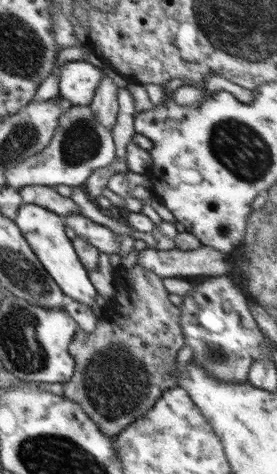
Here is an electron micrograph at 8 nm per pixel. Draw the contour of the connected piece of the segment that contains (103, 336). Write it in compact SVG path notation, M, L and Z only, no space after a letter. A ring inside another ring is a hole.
M135 264L132 265L132 267L128 267L128 269L120 266L116 269L115 289L117 290L116 297L114 297L113 301L110 301L108 307L105 308L104 314L97 318L94 331L88 333L78 328L75 333L72 343L69 345L70 355L72 355L75 361L74 375L67 382L63 383L64 397L74 403L78 403L83 408L83 411L86 412L86 415L90 416L90 418L94 420L94 423L98 425L100 431L110 437L116 437L123 429L126 429L127 425L134 423L136 419L140 419L143 415L146 415L146 412L155 405L155 402L161 397L164 390L178 387L178 376L174 374L176 355L178 355L178 351L185 346L184 331L182 331L182 327L180 327L179 306L174 305L174 303L168 299L169 292L166 291L166 287L164 287L160 276L140 265Z

